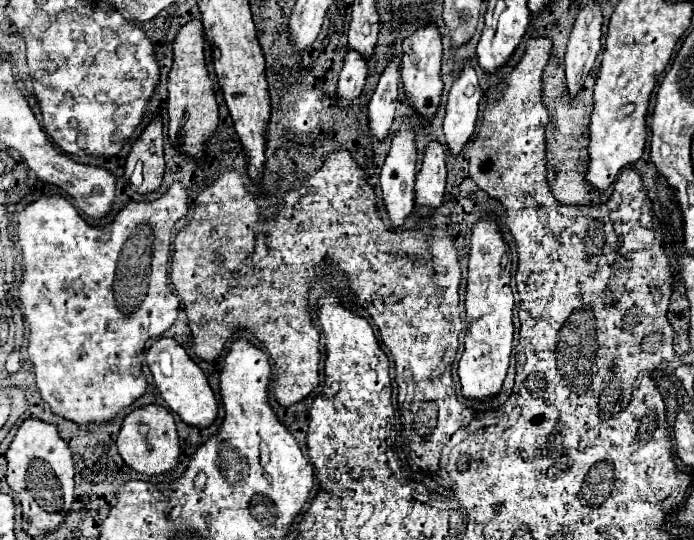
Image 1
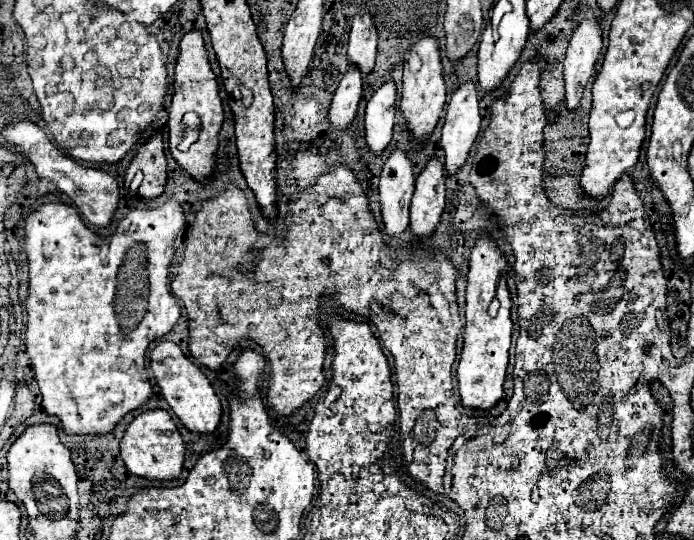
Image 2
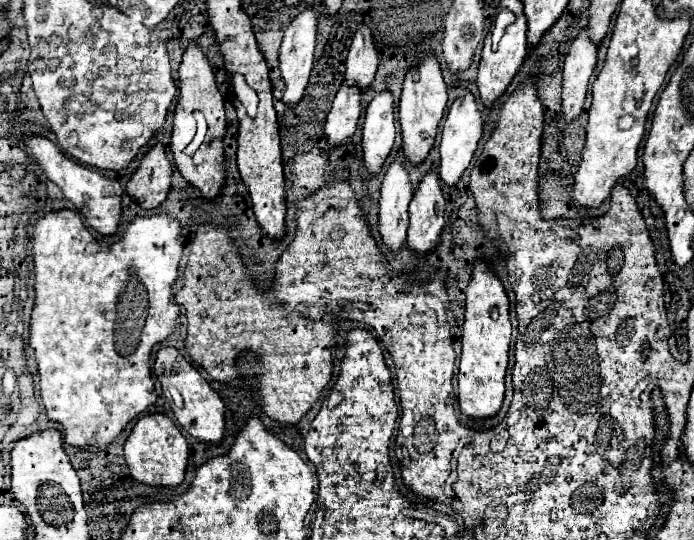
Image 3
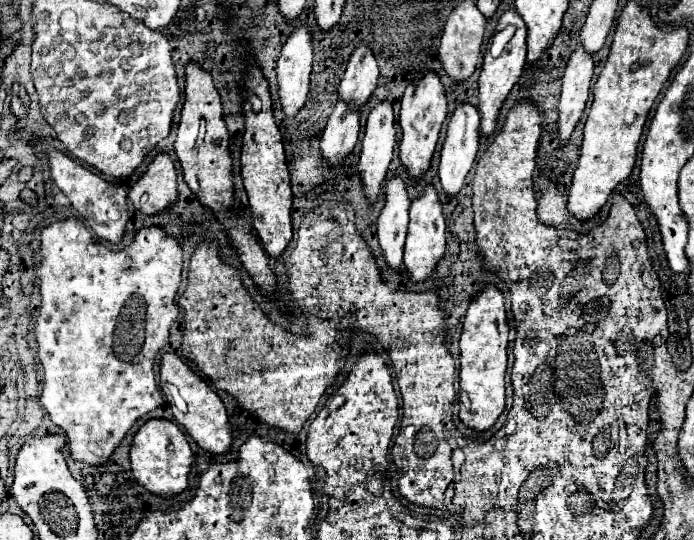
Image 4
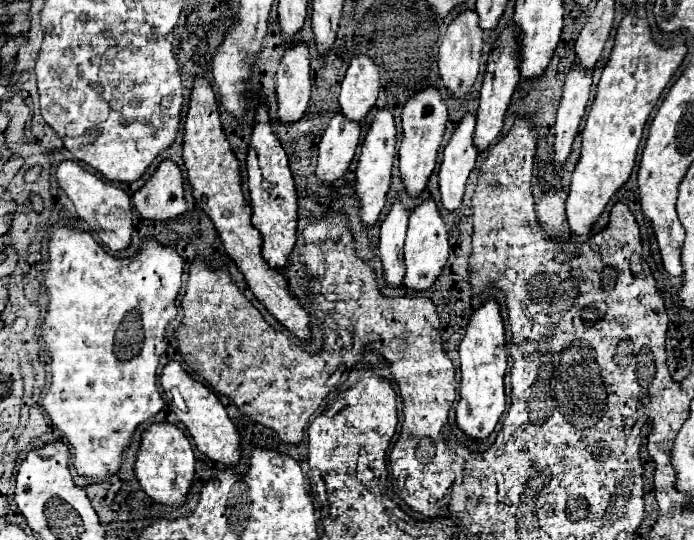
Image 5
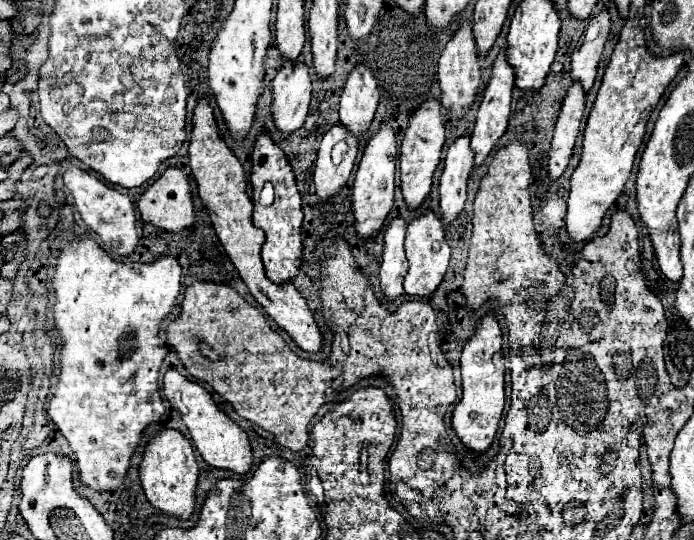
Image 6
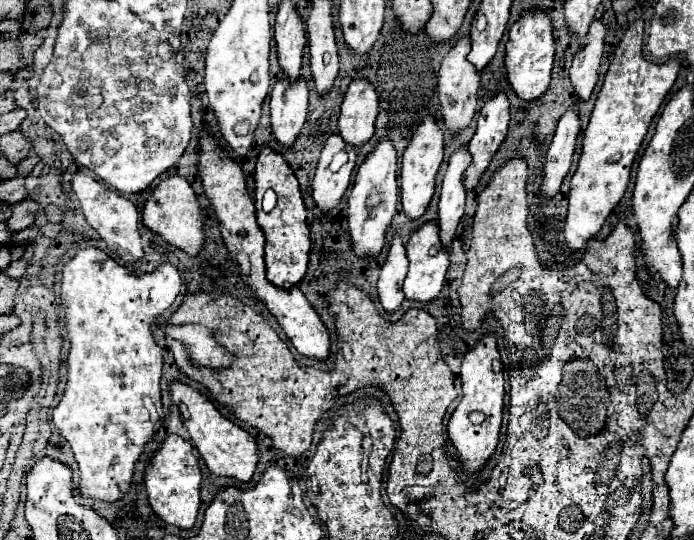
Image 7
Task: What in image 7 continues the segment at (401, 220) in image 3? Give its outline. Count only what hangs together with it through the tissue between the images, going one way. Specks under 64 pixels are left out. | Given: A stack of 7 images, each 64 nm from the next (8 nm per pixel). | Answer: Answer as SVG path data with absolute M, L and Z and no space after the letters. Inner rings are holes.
M394 236L390 252L388 252L388 260L382 266L380 278L378 278L378 298L382 302L382 308L388 314L396 312L400 308L400 304L404 302L402 282L404 282L406 272L408 272L406 250L404 250L400 236Z

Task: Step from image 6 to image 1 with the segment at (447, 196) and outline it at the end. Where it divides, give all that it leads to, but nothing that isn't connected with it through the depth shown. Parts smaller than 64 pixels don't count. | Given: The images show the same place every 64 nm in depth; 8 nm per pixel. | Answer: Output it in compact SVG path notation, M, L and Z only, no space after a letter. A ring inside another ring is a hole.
M466 62L460 78L454 82L448 94L446 104L444 136L446 136L446 148L452 152L452 156L458 156L474 134L480 98L482 92L478 86L478 76L470 66L470 62Z

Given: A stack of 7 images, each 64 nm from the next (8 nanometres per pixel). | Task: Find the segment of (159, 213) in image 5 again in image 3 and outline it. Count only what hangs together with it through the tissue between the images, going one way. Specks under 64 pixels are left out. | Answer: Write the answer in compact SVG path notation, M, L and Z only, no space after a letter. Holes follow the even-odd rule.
M156 144L142 160L140 168L132 174L126 192L144 210L158 208L172 188L172 164L166 158L164 146Z

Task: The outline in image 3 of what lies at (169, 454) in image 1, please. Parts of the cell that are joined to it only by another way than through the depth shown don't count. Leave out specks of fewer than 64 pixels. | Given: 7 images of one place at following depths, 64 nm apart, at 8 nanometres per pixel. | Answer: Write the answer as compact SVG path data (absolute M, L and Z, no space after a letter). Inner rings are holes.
M150 414L136 422L132 434L124 444L124 456L134 480L146 486L170 486L176 488L184 482L190 448L186 438L166 414Z

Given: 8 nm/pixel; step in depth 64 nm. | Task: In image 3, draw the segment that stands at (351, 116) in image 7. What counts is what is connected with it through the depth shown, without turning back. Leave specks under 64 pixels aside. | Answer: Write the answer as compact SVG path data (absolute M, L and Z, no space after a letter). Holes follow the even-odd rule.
M360 26L356 30L356 36L354 36L350 52L348 52L344 84L366 90L374 80L376 68L378 68L378 54L374 48L372 34L366 26Z

